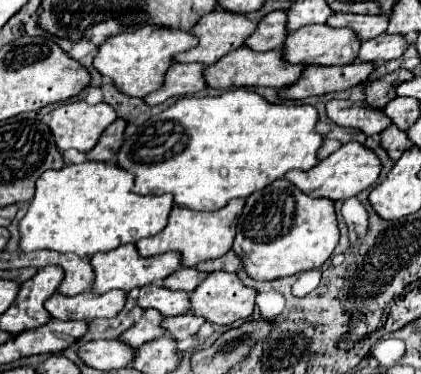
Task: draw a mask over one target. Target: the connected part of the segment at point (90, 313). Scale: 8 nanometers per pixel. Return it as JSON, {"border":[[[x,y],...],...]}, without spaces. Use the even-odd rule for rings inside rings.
{"border":[[[111,290],[105,294],[81,292],[77,296],[55,294],[45,302],[47,312],[57,320],[95,320],[117,316],[127,302],[127,292]]]}

